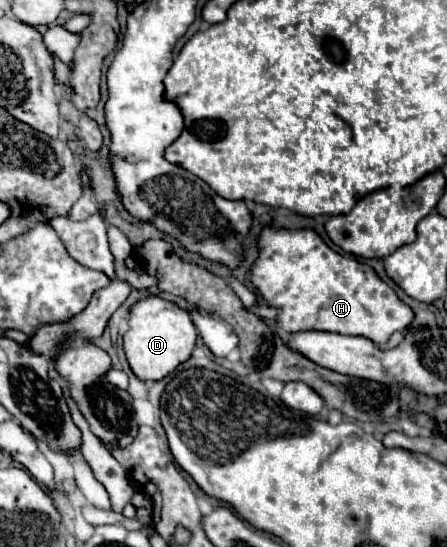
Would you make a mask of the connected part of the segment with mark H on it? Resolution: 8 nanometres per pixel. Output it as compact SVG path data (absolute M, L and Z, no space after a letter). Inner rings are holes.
M265 226L257 240L257 258L251 266L251 284L255 292L265 298L267 306L277 310L277 328L281 328L287 334L299 330L325 330L337 334L363 336L373 340L377 346L385 346L393 332L405 332L415 318L413 310L399 300L395 290L389 284L385 284L369 264L337 254L323 242L323 238L317 232L309 228L287 230Z

